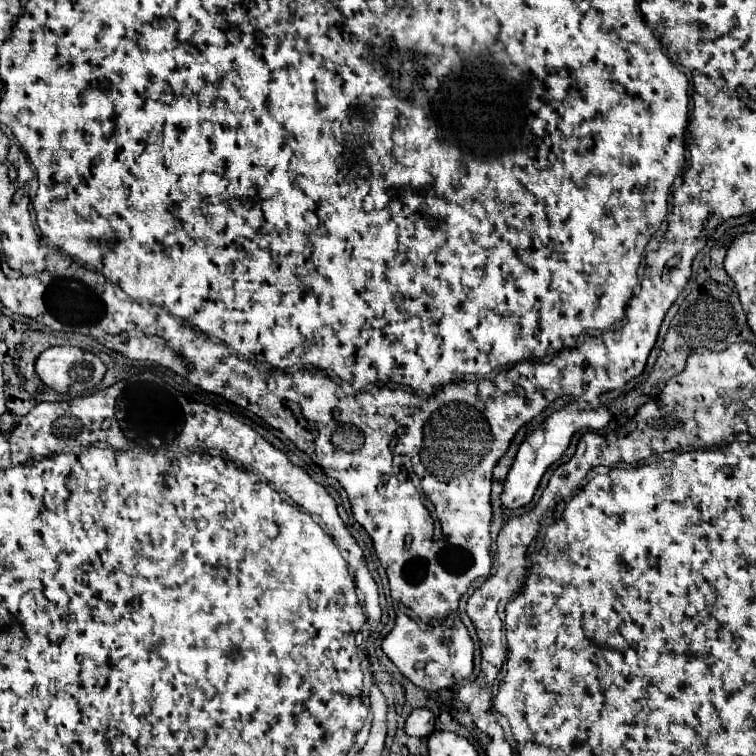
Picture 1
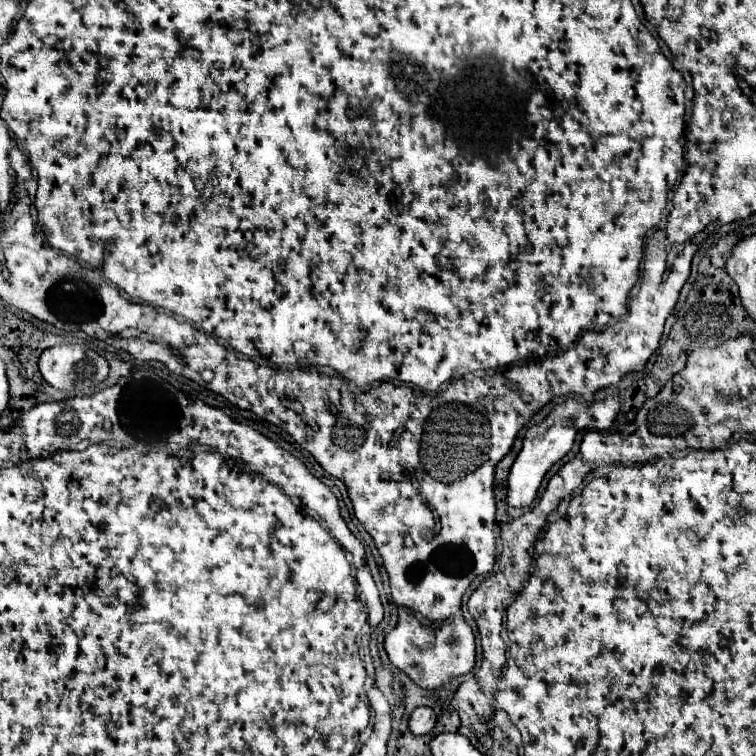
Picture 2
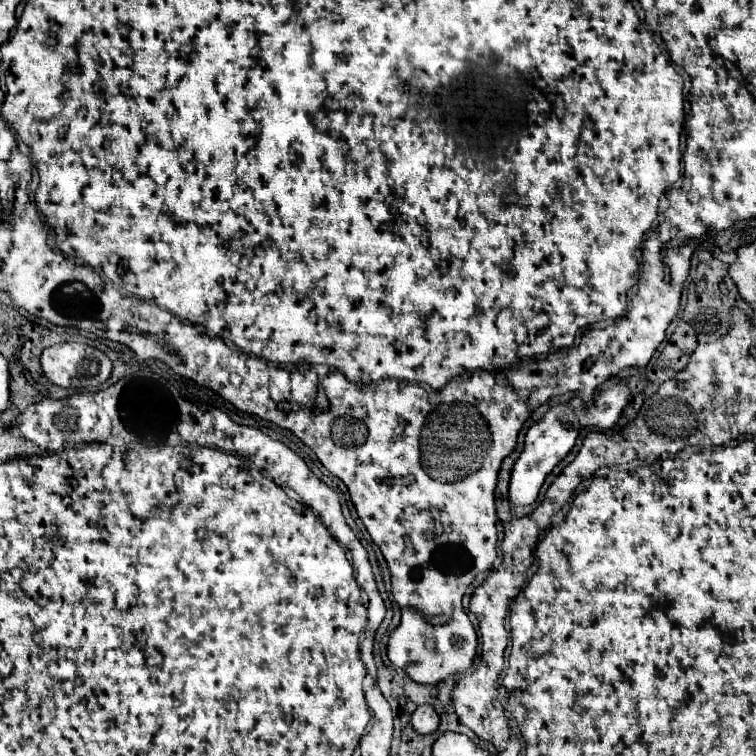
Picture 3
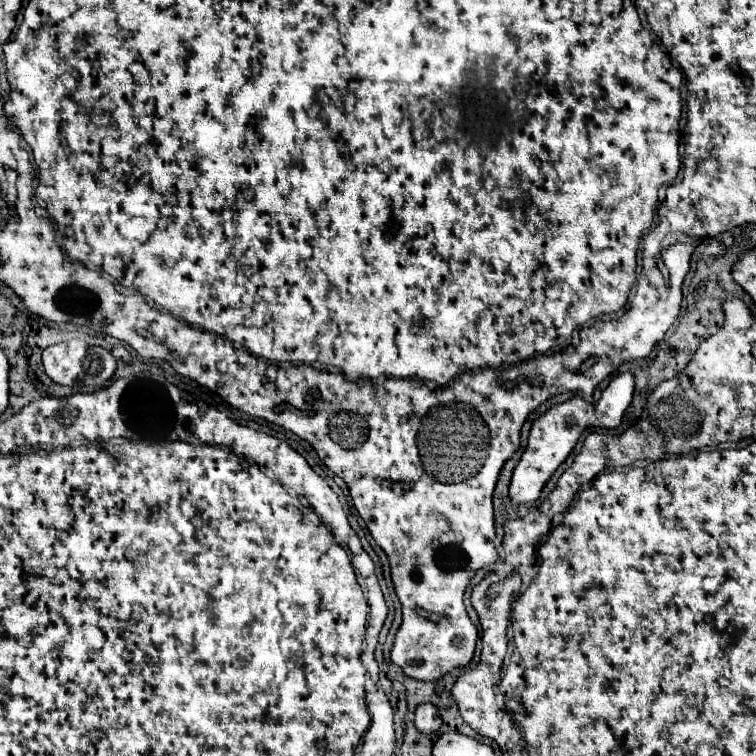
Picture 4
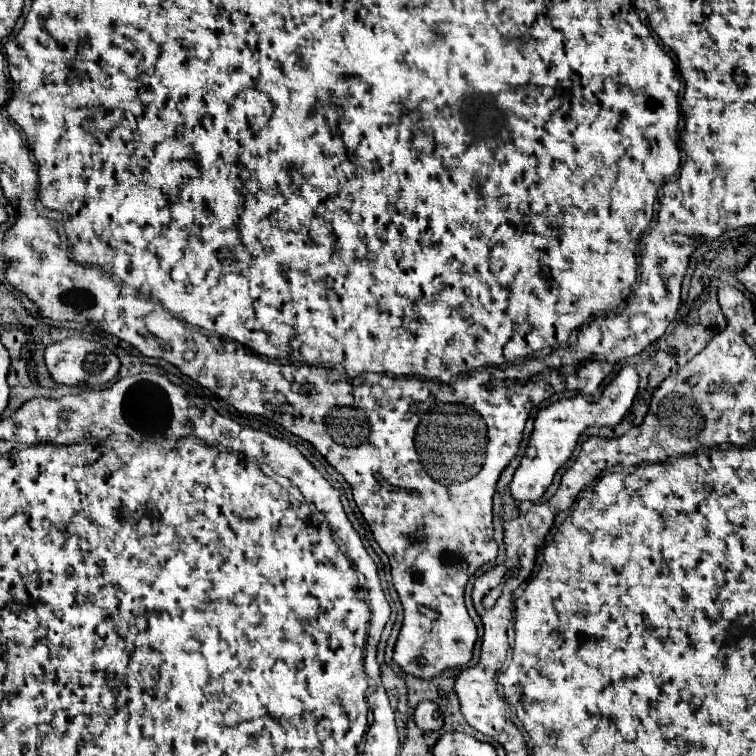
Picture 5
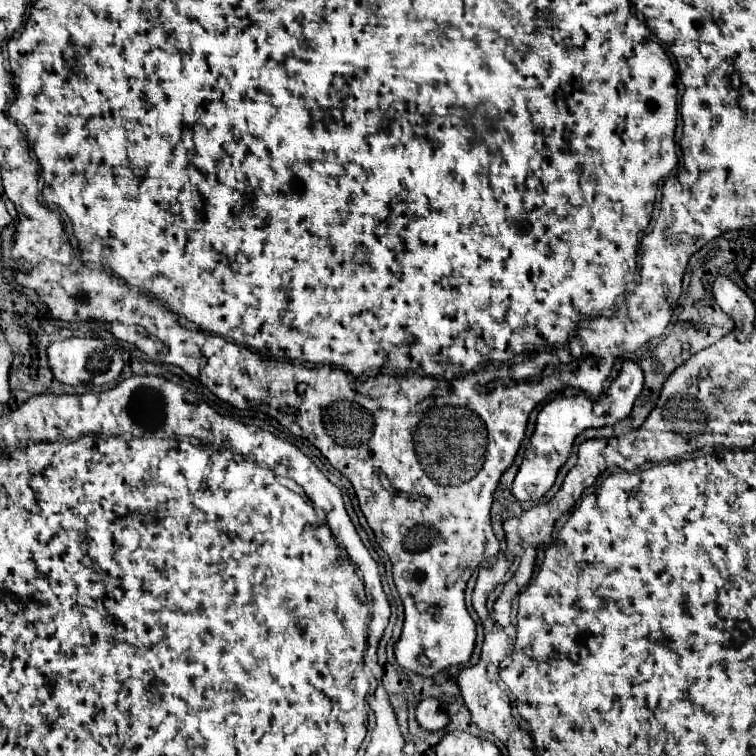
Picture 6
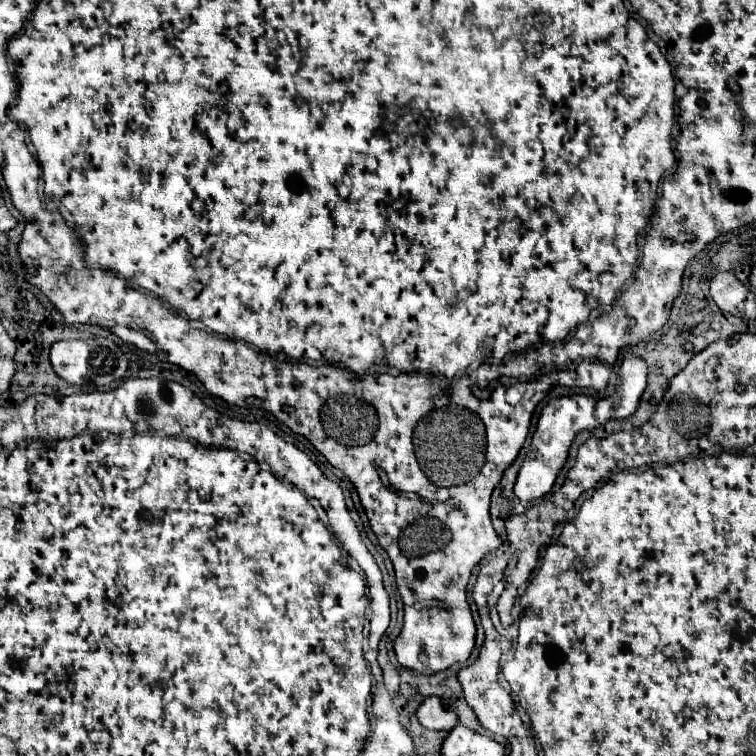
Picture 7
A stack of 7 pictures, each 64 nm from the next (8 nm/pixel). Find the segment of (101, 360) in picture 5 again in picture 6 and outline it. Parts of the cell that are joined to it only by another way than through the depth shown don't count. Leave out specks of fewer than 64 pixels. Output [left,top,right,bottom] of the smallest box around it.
[48,338,124,386]

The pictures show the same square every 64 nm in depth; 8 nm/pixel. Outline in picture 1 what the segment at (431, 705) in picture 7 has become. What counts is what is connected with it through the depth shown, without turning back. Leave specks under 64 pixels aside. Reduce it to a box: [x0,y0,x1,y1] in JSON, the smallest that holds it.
[404,708,434,736]

